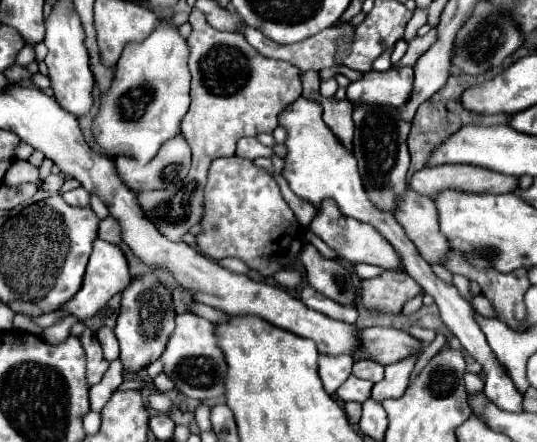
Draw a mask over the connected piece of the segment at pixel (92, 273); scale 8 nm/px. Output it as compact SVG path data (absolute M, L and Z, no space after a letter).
M95 239L93 241L93 253L91 253L91 259L89 259L89 265L87 265L87 273L85 273L85 281L83 281L83 287L79 289L79 293L69 301L65 303L65 307L61 309L67 309L71 311L79 321L85 321L85 319L91 319L99 313L105 311L107 307L107 301L117 295L117 293L123 293L131 283L131 275L129 275L129 267L127 267L127 261L125 261L125 255L121 253L121 249L117 245L111 245L103 239Z

